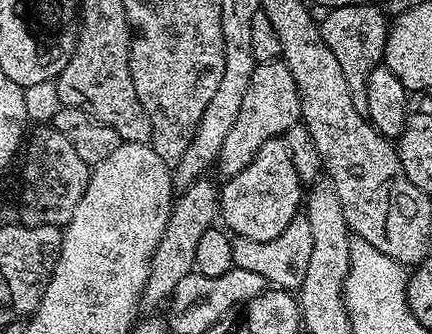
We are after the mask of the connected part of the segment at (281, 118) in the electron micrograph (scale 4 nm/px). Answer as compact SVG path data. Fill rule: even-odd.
M280 59L259 62L250 78L246 95L243 96L238 119L223 140L221 153L217 155L214 164L215 171L220 172L224 179L238 175L238 171L250 167L250 159L258 155L258 147L262 147L262 143L283 137L286 131L290 131L290 127L298 124L301 124L300 96L294 75L290 75L290 67L286 67Z

